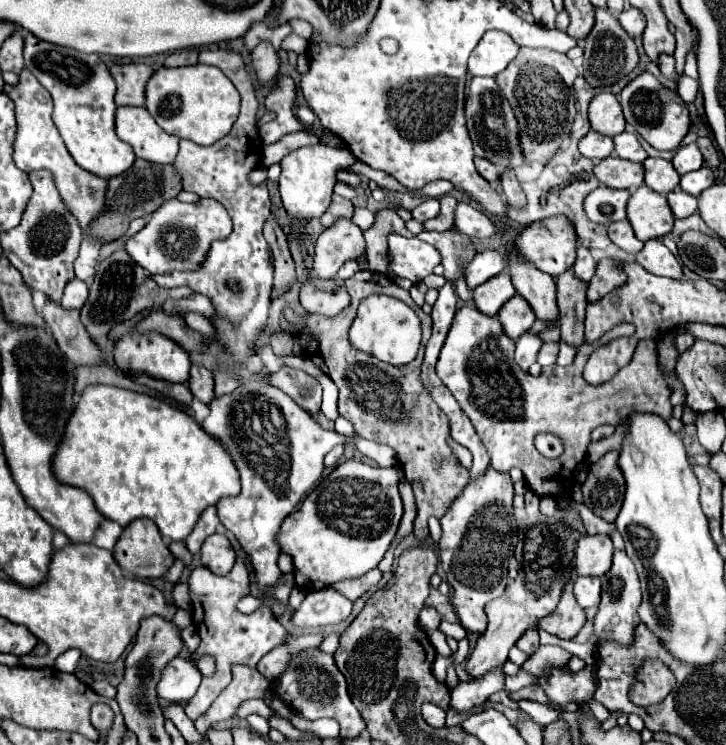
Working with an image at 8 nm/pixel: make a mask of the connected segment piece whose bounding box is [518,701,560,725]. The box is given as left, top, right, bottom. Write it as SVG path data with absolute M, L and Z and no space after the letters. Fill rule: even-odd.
M518 701L518 709L524 711L524 713L528 713L538 725L554 723L558 719L558 715L560 715L554 709L550 709L546 705L540 705L540 703L534 703L534 701Z

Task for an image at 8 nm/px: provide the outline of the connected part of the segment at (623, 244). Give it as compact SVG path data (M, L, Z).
M616 221L616 223L610 223L608 225L608 237L612 239L612 243L616 243L622 251L630 253L630 255L636 255L640 249L642 249L642 241L634 235L632 227L628 221Z

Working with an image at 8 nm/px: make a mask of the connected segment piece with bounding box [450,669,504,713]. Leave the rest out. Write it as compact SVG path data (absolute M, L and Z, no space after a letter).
M496 669L474 683L460 681L460 685L452 691L450 707L458 713L472 711L474 707L482 707L488 701L488 697L500 689L504 689L504 671L502 669Z

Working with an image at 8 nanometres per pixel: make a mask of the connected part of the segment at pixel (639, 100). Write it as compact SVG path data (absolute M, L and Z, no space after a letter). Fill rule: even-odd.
M642 73L634 77L620 93L620 105L624 109L626 123L634 127L634 131L644 137L654 149L672 151L678 149L680 141L686 137L690 129L690 113L686 103L678 97L678 93L664 87L652 73Z

